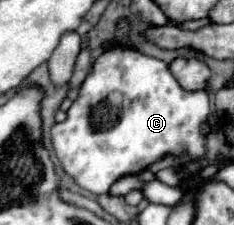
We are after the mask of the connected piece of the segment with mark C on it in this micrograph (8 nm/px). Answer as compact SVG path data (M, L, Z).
M107 49L101 53L91 71L87 73L79 97L67 111L67 119L63 123L55 123L51 127L51 141L55 155L63 167L63 171L85 191L93 195L105 195L109 187L125 177L139 175L149 165L159 161L165 155L189 155L189 157L205 157L207 145L201 125L207 123L207 115L211 111L211 101L205 91L185 91L169 73L169 65L143 55L133 49Z

